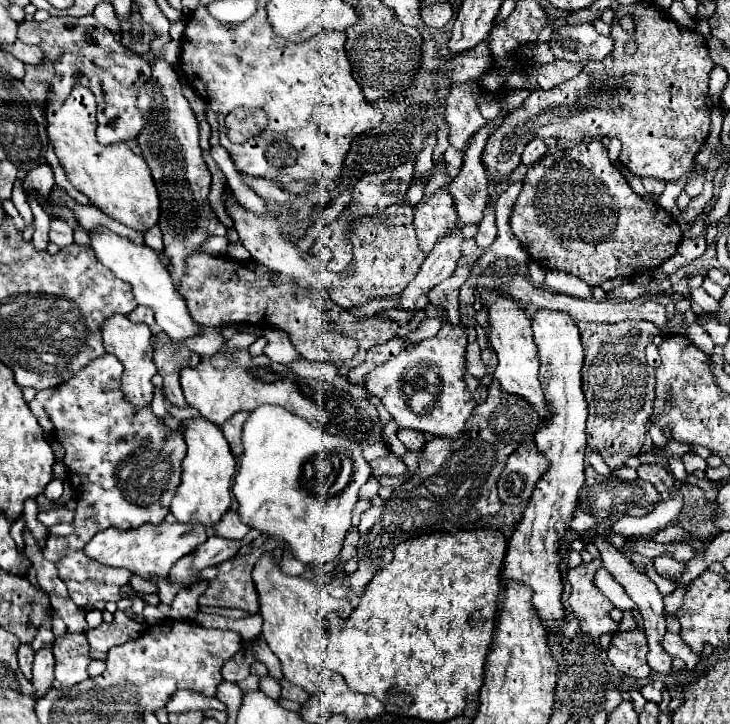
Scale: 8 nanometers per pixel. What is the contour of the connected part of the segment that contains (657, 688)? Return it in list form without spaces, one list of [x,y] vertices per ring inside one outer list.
[[[647,683],[641,687],[641,695],[647,699],[647,701],[655,701],[655,703],[661,703],[661,693],[663,693],[663,683]]]

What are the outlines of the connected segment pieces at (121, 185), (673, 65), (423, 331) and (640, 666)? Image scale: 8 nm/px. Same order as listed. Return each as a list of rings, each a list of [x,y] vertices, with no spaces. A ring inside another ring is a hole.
[[[79,85],[71,91],[67,101],[59,103],[51,93],[47,107],[43,109],[47,117],[47,135],[55,147],[57,159],[71,181],[71,185],[89,197],[91,205],[99,211],[117,219],[119,223],[145,233],[159,221],[159,193],[151,177],[151,169],[145,159],[135,153],[127,143],[115,143],[103,147],[95,137],[95,95]]]
[[[633,3],[633,5],[621,5],[615,11],[611,37],[615,39],[613,53],[603,61],[591,61],[585,63],[583,71],[569,79],[567,83],[561,83],[561,87],[553,87],[549,91],[533,91],[529,99],[511,111],[499,127],[489,135],[487,145],[483,149],[483,167],[487,171],[489,183],[497,185],[505,177],[509,177],[519,165],[521,165],[521,153],[523,147],[535,139],[567,139],[571,143],[579,143],[583,139],[595,139],[595,137],[617,137],[623,145],[619,161],[637,177],[655,177],[661,181],[677,181],[681,175],[687,175],[691,171],[693,159],[701,145],[705,143],[711,127],[709,109],[707,109],[707,89],[709,89],[709,73],[713,69],[713,61],[709,57],[709,51],[705,47],[703,37],[697,31],[689,31],[679,27],[675,21],[667,19],[661,9],[649,3]],[[631,13],[635,21],[635,33],[631,39],[637,43],[635,53],[625,51],[625,43],[629,41],[629,33],[623,31],[619,25],[619,19],[623,15]]]
[[[426,317],[418,326],[418,328],[405,336],[407,341],[412,343],[422,341],[423,339],[432,337],[441,329],[443,322],[439,319]]]
[[[635,627],[633,631],[615,633],[611,647],[609,647],[609,659],[611,663],[625,675],[641,679],[649,677],[651,669],[647,665],[647,639],[643,629]]]

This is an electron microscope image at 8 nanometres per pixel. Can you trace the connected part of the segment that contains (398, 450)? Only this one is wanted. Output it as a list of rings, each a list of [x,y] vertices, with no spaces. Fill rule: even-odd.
[[[390,421],[383,428],[383,438],[389,450],[397,455],[397,457],[402,458],[406,454],[407,449],[403,443],[399,441],[397,432],[398,427],[396,423],[394,421]]]

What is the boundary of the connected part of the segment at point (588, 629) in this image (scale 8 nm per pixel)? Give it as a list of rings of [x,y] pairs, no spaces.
[[[595,559],[589,565],[581,563],[579,567],[567,571],[567,581],[571,583],[571,595],[567,599],[567,609],[579,621],[579,631],[585,637],[599,639],[603,633],[617,631],[617,623],[609,619],[613,603],[595,589],[593,575],[601,567],[601,561]]]

